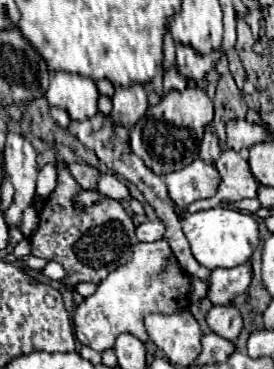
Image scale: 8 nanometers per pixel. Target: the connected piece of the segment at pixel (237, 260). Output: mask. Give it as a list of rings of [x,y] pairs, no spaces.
[[[210,208],[194,214],[186,214],[182,220],[182,230],[190,242],[192,256],[208,270],[216,268],[236,268],[250,260],[254,248],[258,246],[258,224],[250,214],[242,214],[230,208]]]

